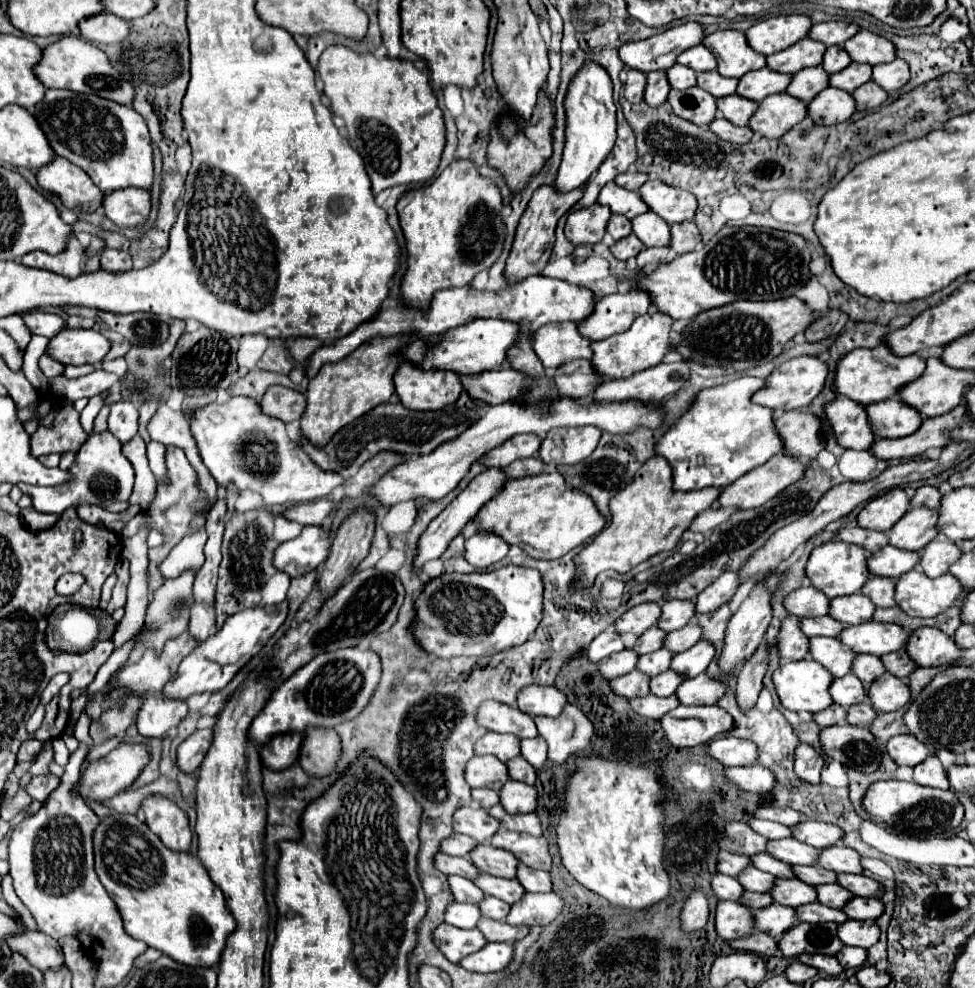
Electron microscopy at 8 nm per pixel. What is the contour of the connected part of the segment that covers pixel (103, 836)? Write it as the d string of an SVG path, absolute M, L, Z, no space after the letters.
M111 814L101 820L93 834L95 846L95 872L115 900L125 930L143 940L147 946L161 950L165 956L195 968L217 968L221 954L225 950L229 934L235 930L235 918L225 904L221 890L211 882L207 870L201 866L199 858L189 852L173 852L163 846L163 842L143 824L137 816L131 814Z

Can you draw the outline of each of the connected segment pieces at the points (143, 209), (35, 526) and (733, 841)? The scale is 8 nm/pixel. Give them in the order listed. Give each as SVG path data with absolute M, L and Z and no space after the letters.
M125 188L115 190L113 194L107 194L101 204L105 216L113 220L117 226L137 226L147 220L149 214L149 192L137 190L137 188Z
M25 508L25 510L21 510L19 516L23 518L23 522L31 530L45 530L45 528L53 526L57 522L57 518L59 518L59 516L53 516L53 514L41 514L35 508Z
M731 822L725 828L725 838L721 840L719 848L735 854L745 854L745 856L755 856L759 852L765 852L765 844L769 840L761 838L749 824L745 822Z

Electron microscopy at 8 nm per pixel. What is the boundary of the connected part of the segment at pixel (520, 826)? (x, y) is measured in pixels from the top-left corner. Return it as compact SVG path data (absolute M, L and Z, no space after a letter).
M497 804L497 806L493 806L489 810L489 814L493 818L497 818L501 822L501 826L507 828L507 830L525 832L525 834L533 834L533 836L543 836L541 820L539 820L537 812L531 812L531 814L509 814L507 810L503 810L501 804Z

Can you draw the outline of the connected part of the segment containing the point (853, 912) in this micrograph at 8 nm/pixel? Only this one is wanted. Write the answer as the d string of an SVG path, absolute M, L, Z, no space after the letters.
M857 896L851 902L847 902L843 912L851 920L871 920L871 922L875 922L885 912L885 906L879 898L859 898Z

